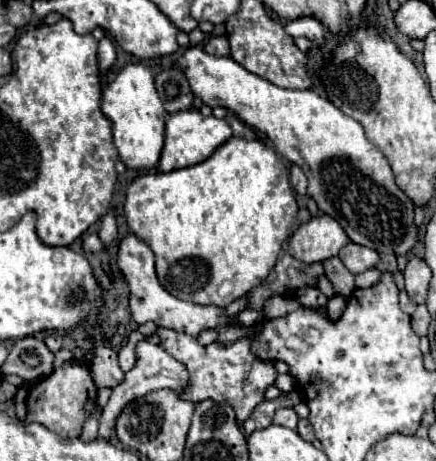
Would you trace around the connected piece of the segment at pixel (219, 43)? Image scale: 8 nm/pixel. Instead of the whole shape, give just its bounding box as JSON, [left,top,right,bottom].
[205,37,229,55]

